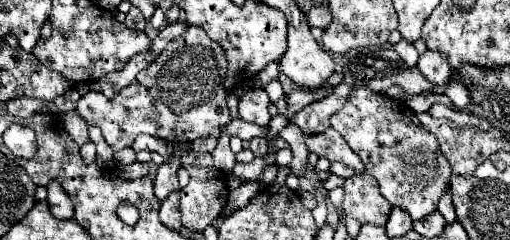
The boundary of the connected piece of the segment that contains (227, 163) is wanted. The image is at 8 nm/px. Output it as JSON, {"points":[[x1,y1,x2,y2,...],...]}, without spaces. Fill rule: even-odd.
{"points":[[222,135,218,139,218,145,216,149,212,151,212,157,214,157,214,165,220,169,220,171,229,174,236,164,235,154,230,147,230,136]]}

